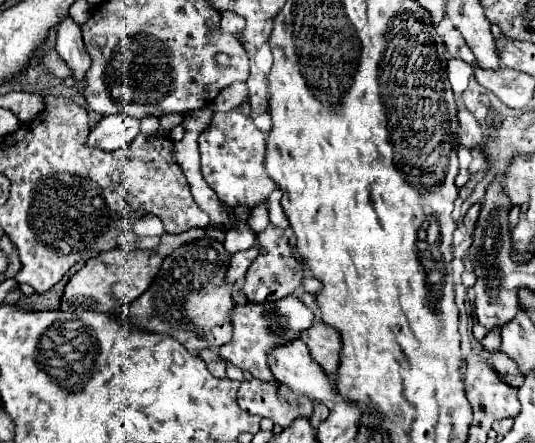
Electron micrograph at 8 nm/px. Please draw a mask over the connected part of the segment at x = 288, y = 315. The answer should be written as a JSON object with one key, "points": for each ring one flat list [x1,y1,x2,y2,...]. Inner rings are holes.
{"points":[[286,296,274,304,238,304,230,314,230,322,232,338,228,344,220,346,220,356,242,370,248,370,254,378,270,382,274,376,268,368,268,350,298,338,298,334,314,322,314,314,296,296]]}

